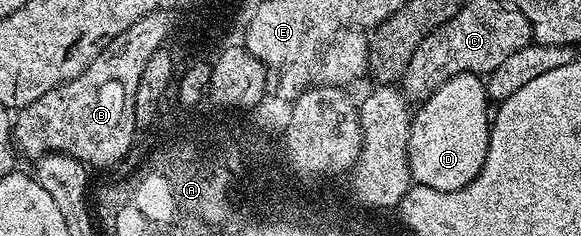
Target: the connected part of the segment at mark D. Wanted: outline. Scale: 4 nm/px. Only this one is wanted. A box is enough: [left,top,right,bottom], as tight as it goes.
[409,73,491,191]

